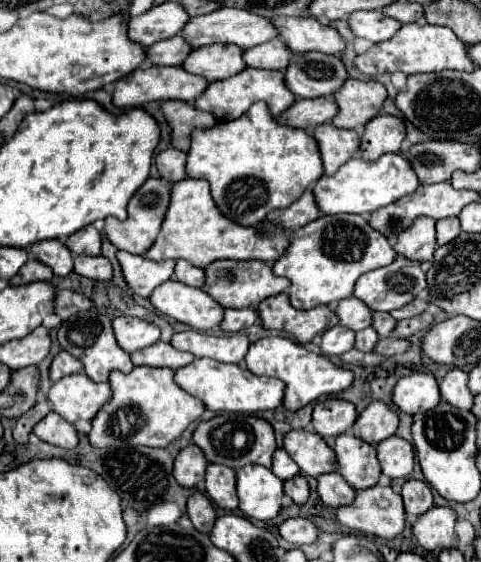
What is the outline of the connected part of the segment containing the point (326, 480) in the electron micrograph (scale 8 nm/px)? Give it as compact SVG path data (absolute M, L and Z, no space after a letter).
M331 472L331 474L321 474L317 478L317 492L319 498L323 500L323 504L339 508L339 506L347 506L353 502L355 498L355 490L343 480L343 476L339 476L339 472Z

